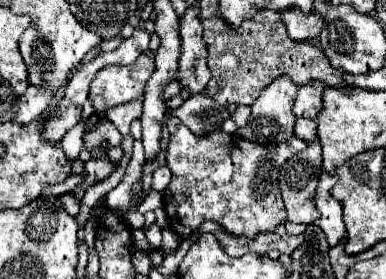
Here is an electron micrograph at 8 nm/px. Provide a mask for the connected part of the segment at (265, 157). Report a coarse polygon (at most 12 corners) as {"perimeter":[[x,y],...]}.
{"perimeter":[[174,116],[164,210],[178,236],[206,220],[246,238],[284,222],[280,166],[308,148]]}

